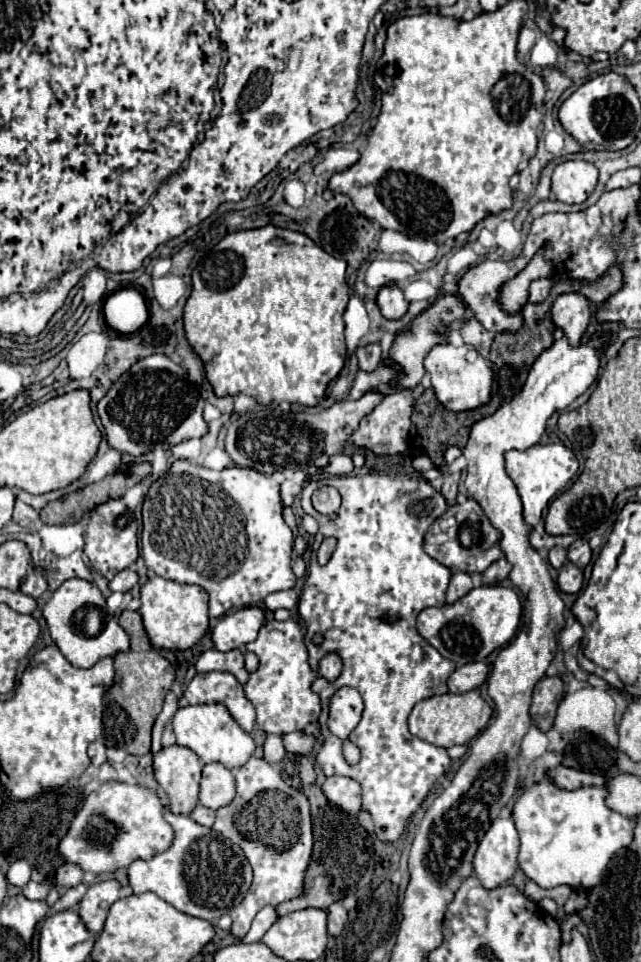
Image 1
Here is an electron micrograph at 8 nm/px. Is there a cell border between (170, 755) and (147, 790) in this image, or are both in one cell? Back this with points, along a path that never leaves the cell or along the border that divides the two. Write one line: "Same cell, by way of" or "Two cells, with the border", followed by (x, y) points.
Two cells, with the border (152, 776), (167, 793), (171, 810)

